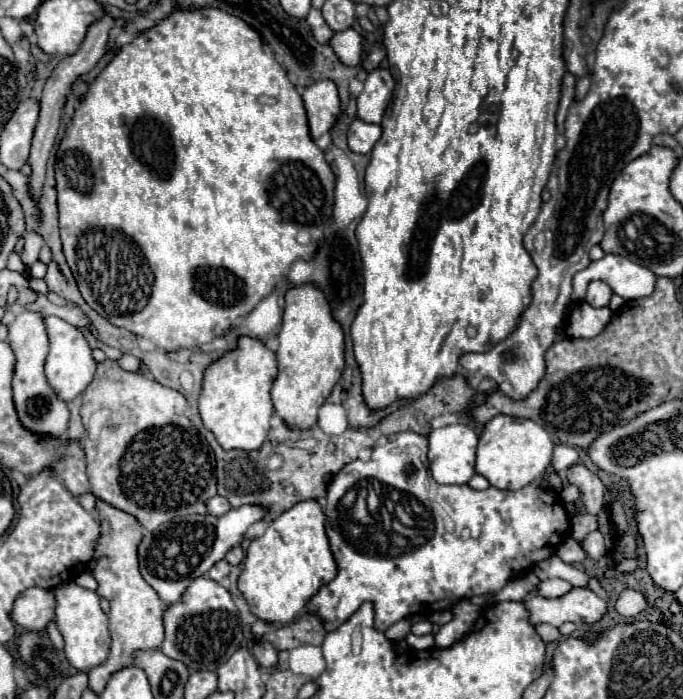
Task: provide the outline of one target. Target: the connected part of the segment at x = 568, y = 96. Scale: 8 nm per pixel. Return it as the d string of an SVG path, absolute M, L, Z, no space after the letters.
M568 72L562 80L560 106L558 106L558 114L556 114L556 126L558 126L560 134L564 134L564 118L566 118L570 102L574 100L574 90L576 90L576 78Z

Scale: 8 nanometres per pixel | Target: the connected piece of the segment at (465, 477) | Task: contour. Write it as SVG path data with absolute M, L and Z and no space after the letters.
M452 424L432 430L430 442L430 472L440 484L466 484L474 476L478 434L466 424Z

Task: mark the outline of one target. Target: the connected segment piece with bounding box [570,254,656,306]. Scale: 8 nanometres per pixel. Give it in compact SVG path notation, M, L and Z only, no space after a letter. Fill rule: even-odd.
M606 254L602 260L596 260L588 268L574 274L572 300L570 300L572 306L584 300L586 286L592 280L606 282L612 288L613 293L621 296L625 301L644 298L646 292L652 294L654 284L656 284L656 276L648 268L634 264L624 256ZM646 276L650 276L650 290L646 284Z

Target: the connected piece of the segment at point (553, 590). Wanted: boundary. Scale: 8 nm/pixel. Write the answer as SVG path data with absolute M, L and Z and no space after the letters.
M550 578L550 580L542 580L538 586L538 594L544 598L560 598L564 594L568 594L568 590L572 590L572 586L566 580L560 578Z

